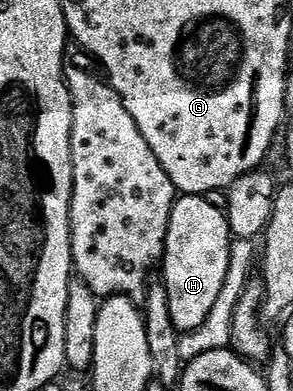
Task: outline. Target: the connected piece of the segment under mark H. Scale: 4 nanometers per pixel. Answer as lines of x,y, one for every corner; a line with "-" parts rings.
182,195
175,200
166,250
160,262
172,323
182,335
198,330
205,323
228,274
232,234
227,214
206,200
210,199
202,195

